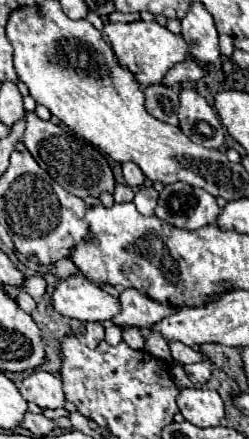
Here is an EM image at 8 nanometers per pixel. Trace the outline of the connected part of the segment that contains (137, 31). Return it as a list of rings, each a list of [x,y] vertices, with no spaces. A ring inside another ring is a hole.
[[[136,20],[136,22],[130,22],[130,24],[106,22],[104,34],[106,34],[108,42],[112,44],[120,62],[138,78],[138,82],[142,86],[162,82],[168,68],[184,62],[190,56],[188,44],[184,42],[184,38],[180,34],[170,32],[166,26],[160,26],[156,20],[152,20],[152,22]]]

